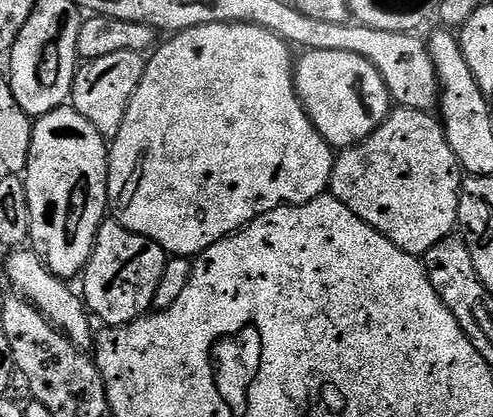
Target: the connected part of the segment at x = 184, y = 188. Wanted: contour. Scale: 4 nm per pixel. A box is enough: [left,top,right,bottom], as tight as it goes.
[107,23,333,259]

